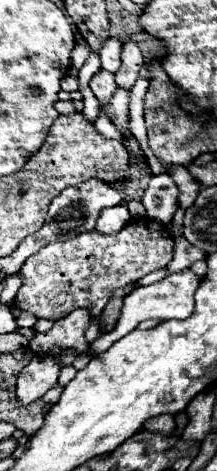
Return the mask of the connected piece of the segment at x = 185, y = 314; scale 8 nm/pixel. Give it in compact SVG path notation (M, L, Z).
M185 269L182 272L175 272L175 274L169 274L167 278L155 282L155 284L149 284L149 286L139 286L135 288L131 294L127 294L123 298L123 308L121 308L121 314L119 314L119 320L115 324L115 328L111 332L103 332L93 344L89 344L89 352L87 356L95 356L95 354L101 354L105 352L115 340L123 338L125 334L129 334L131 330L135 330L143 320L151 320L151 318L157 318L157 320L169 320L169 318L189 318L193 314L193 294L195 294L199 284L200 278L195 275L191 269Z

